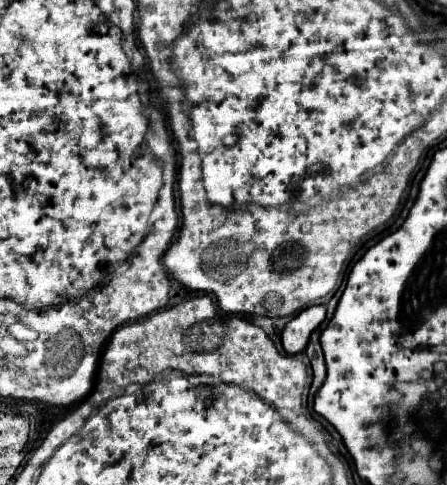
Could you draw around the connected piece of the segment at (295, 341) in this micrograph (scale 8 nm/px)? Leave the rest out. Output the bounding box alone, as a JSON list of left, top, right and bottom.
[281,306,325,354]

